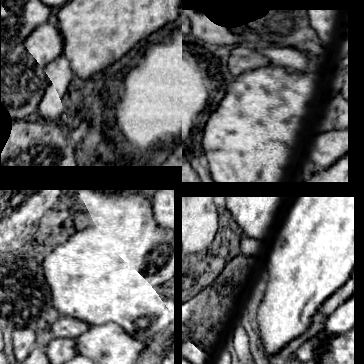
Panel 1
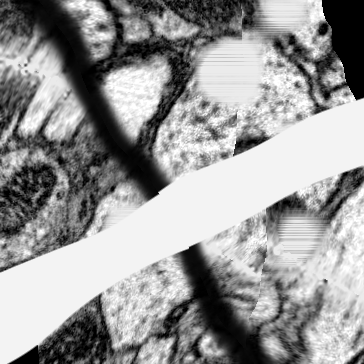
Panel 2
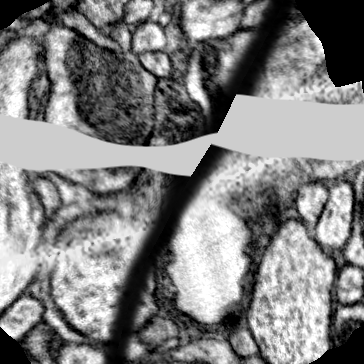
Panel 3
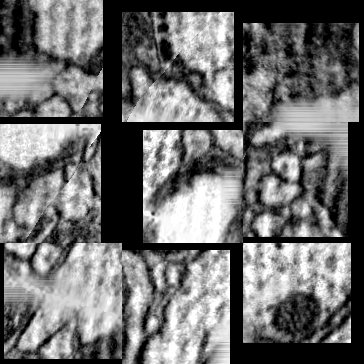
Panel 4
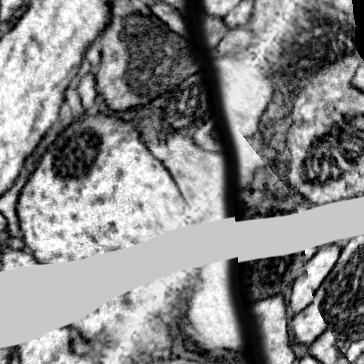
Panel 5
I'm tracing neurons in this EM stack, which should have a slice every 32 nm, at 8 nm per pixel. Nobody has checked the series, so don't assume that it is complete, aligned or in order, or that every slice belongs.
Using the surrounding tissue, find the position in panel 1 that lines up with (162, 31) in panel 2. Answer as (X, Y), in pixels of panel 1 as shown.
(200, 30)

